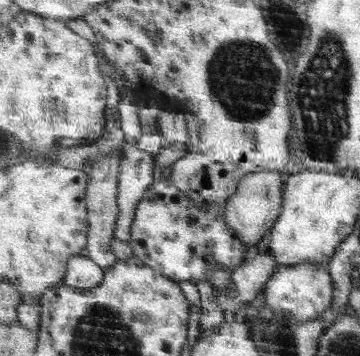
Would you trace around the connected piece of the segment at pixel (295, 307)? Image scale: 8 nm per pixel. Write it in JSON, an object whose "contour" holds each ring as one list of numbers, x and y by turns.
{"contour":[[299,263,282,267,274,274,266,287,267,304,272,310,289,314,296,320,314,321,334,308,336,287,328,265]]}

